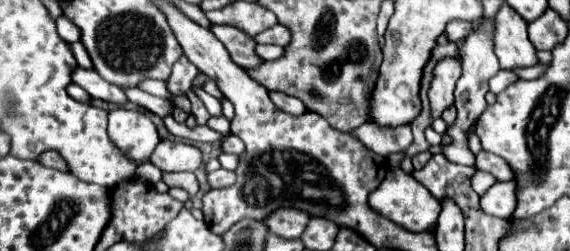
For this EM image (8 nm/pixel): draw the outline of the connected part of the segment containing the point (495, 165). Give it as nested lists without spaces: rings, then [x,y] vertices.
[[[481,150],[481,152],[477,154],[475,168],[493,174],[499,182],[513,180],[513,170],[509,168],[509,164],[507,164],[503,158],[499,158],[499,156],[495,156],[495,154],[489,154],[489,152],[485,152],[485,150]]]

